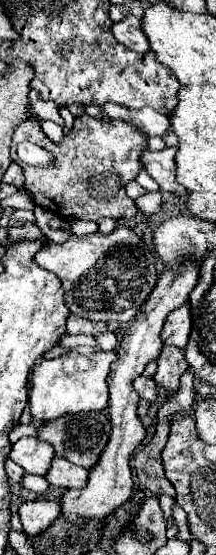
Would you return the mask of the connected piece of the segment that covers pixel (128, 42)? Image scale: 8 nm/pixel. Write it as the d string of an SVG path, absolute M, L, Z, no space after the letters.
M127 16L119 22L115 22L111 30L113 30L115 40L125 44L127 48L131 48L135 52L141 52L141 54L145 54L149 50L149 42L147 42L147 36L141 30L141 20L139 18Z

